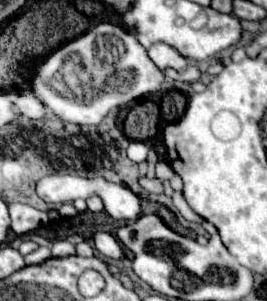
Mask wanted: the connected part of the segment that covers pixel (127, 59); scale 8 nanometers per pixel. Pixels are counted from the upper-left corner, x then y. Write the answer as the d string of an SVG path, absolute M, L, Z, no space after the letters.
M101 23L87 35L51 53L31 79L31 89L59 119L77 125L97 125L115 107L159 91L163 73L151 63L133 33L119 25Z

